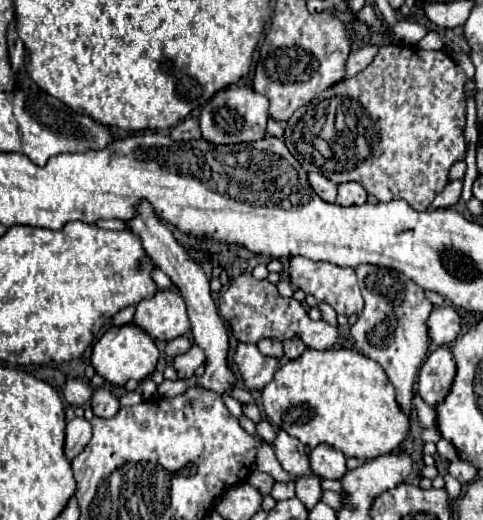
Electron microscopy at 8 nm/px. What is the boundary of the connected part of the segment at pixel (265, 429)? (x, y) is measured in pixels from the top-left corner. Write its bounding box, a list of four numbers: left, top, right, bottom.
[256,419,276,443]

